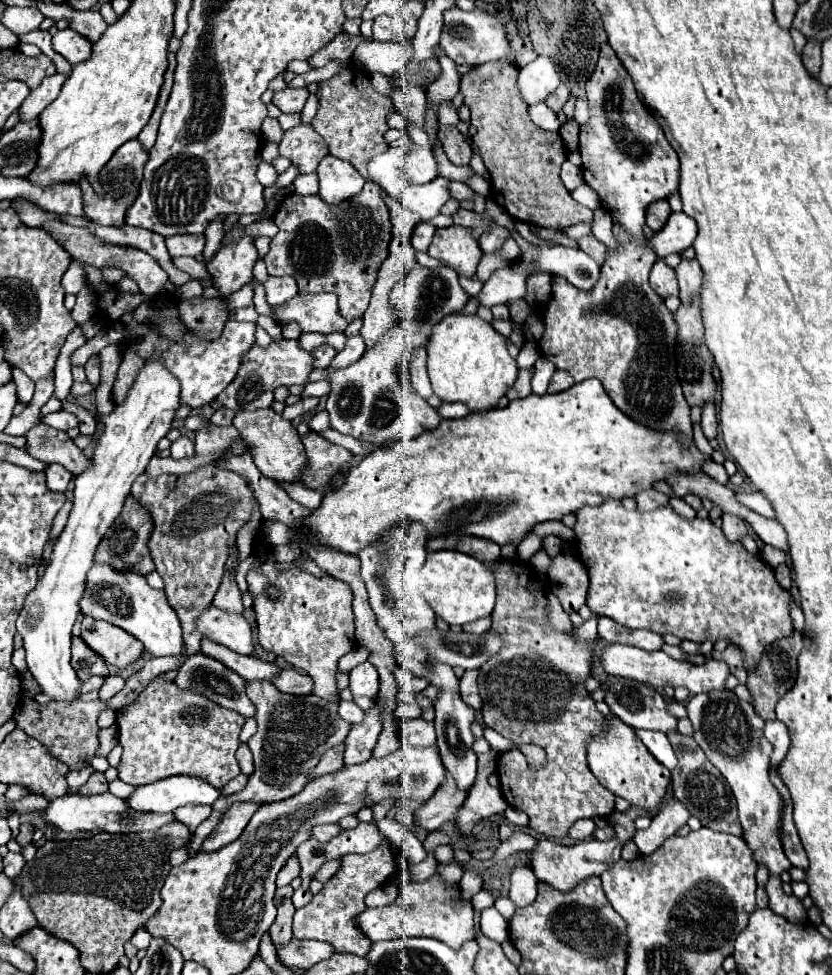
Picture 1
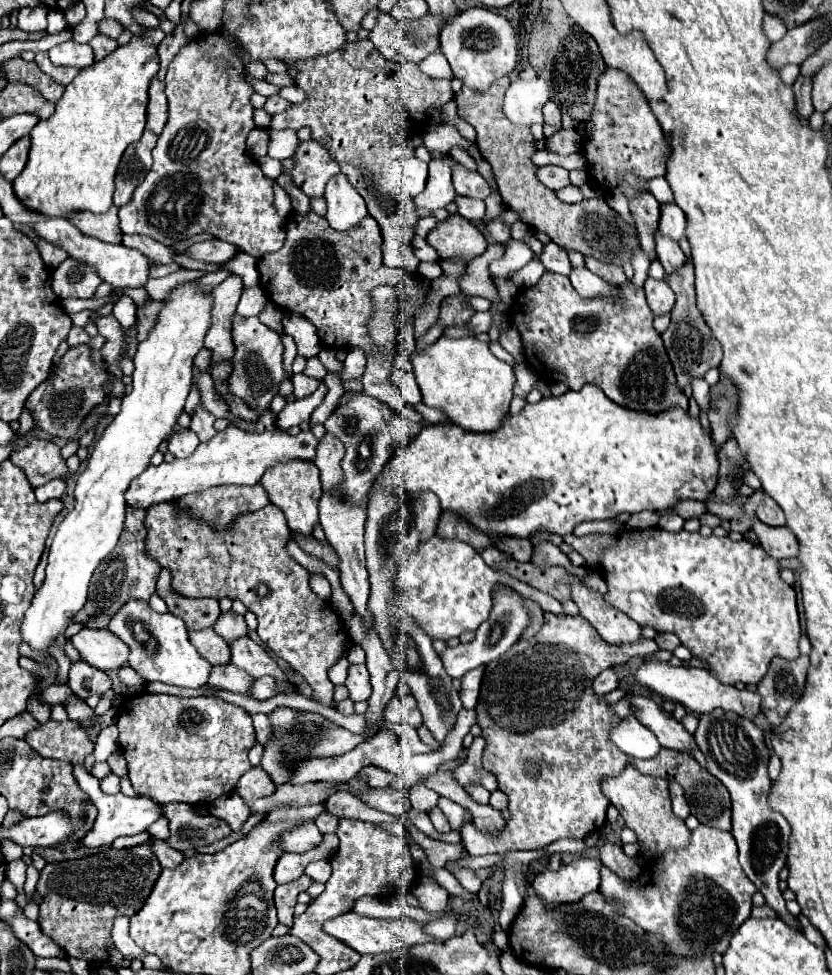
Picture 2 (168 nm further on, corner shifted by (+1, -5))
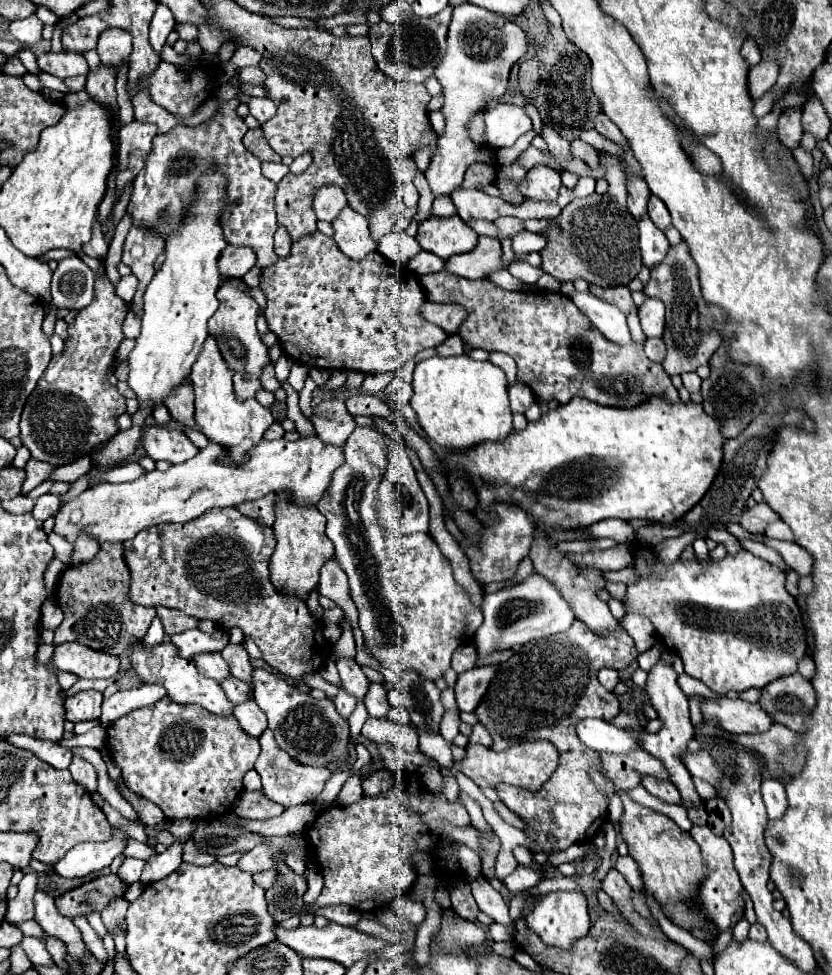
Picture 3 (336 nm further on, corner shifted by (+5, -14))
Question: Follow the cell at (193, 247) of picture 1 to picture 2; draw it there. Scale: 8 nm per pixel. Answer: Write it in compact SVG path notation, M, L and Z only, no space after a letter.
M206 240L206 242L198 242L192 244L186 250L186 256L202 260L202 262L214 262L214 264L224 264L228 260L232 260L238 252L242 252L240 246L236 244L228 244L224 240Z

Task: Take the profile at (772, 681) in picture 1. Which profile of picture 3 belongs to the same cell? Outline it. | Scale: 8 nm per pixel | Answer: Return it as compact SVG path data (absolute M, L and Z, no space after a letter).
M800 673L768 683L760 697L760 707L772 717L774 723L798 733L804 731L804 717L810 715L814 705L814 687Z

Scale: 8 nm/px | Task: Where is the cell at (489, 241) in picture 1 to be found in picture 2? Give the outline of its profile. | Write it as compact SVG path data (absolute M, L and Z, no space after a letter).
M500 218L486 222L486 230L492 234L492 238L500 244L506 244L510 240L510 224L502 222Z

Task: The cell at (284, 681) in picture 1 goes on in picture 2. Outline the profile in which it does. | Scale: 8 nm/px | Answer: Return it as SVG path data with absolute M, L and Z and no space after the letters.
M270 676L256 678L252 688L250 688L250 696L256 700L266 700L266 698L276 696L276 682Z

